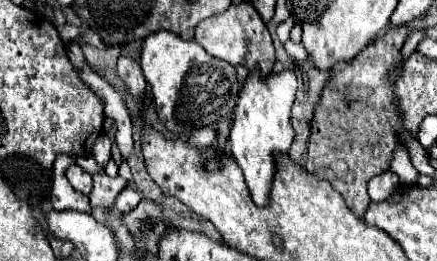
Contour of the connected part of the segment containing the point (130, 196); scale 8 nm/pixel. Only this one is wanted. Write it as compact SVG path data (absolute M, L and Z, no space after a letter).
M126 186L126 188L118 194L118 198L116 198L116 202L114 202L114 208L116 208L118 212L124 212L124 214L126 214L126 212L134 210L140 200L142 200L140 192L134 190L132 186Z

